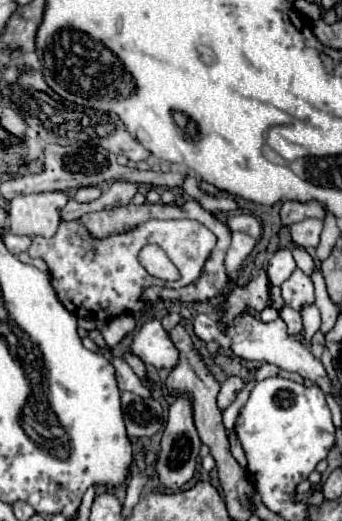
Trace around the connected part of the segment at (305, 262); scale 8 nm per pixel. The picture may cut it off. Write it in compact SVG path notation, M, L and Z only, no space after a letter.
M298 246L294 248L294 260L296 260L296 264L298 264L300 270L304 270L306 274L312 274L316 262L314 262L314 258L304 248L298 248Z

